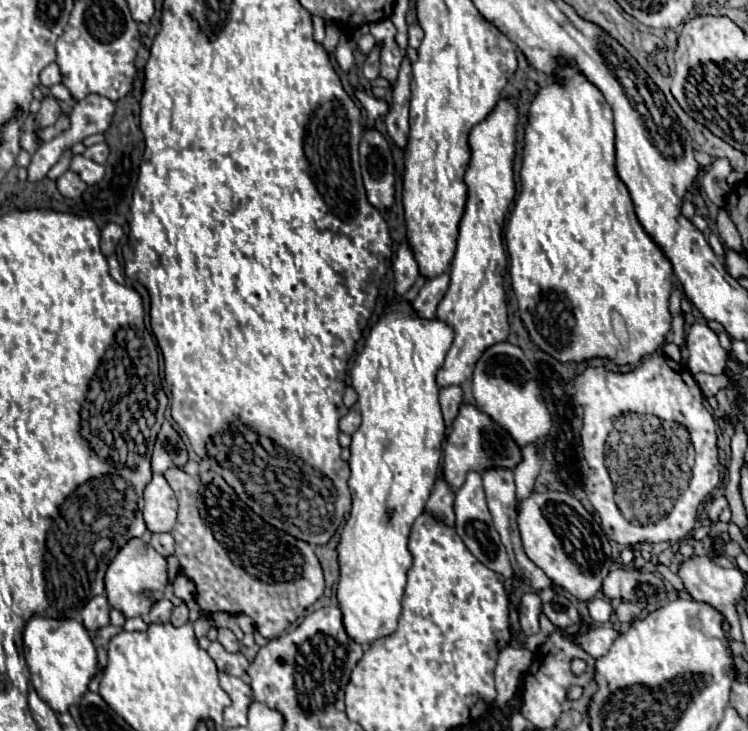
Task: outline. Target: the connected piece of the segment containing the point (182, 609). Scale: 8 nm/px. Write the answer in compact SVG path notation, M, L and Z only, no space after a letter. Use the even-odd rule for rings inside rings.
M182 603L180 607L174 607L170 623L172 623L172 625L176 625L176 627L180 627L180 625L188 623L188 609L186 609L186 605L184 605L184 603Z

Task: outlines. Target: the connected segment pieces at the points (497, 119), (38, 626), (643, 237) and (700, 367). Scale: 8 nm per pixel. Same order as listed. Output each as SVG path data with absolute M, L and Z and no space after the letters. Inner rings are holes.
M512 97L500 99L488 117L474 125L468 133L470 163L464 175L468 189L464 215L460 219L460 233L456 255L450 265L450 285L442 297L436 319L454 329L454 341L446 353L444 365L436 373L438 387L464 385L474 371L480 355L494 343L506 341L508 319L506 299L502 289L502 273L506 269L506 251L502 245L502 229L506 213L516 197L514 183L514 155L516 155L516 123L518 107Z
M32 617L24 629L24 659L30 669L32 687L54 713L66 713L70 705L76 705L98 671L96 647L84 625L74 619Z
M562 63L562 71L556 77L550 77L550 83L538 91L530 105L528 113L528 127L526 127L526 145L524 145L524 159L522 159L522 191L516 199L510 223L506 227L506 249L510 255L510 277L512 289L518 299L520 317L532 337L532 341L556 361L568 363L582 363L588 359L610 359L616 365L630 365L638 363L644 355L654 353L666 339L666 333L672 329L672 313L668 309L670 293L674 289L672 283L672 267L664 257L662 249L650 239L650 235L642 229L636 219L630 193L626 185L620 181L616 167L614 167L614 121L612 109L606 105L602 93L576 69Z
M702 323L690 327L686 335L686 345L690 351L688 369L692 373L710 373L720 375L726 367L726 351L722 349L716 333Z

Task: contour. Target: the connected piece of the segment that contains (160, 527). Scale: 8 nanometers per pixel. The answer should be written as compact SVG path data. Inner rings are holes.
M154 475L144 489L144 521L152 533L170 533L176 523L178 501L168 481L162 475Z

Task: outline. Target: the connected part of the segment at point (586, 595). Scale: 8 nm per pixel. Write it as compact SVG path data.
M544 491L544 493L532 493L532 497L526 497L518 505L518 527L524 543L526 555L550 577L554 585L560 585L568 593L572 593L580 601L590 601L602 587L602 579L608 575L612 565L612 549L610 541L604 535L602 527L596 523L596 519L582 507L582 503L562 491Z

